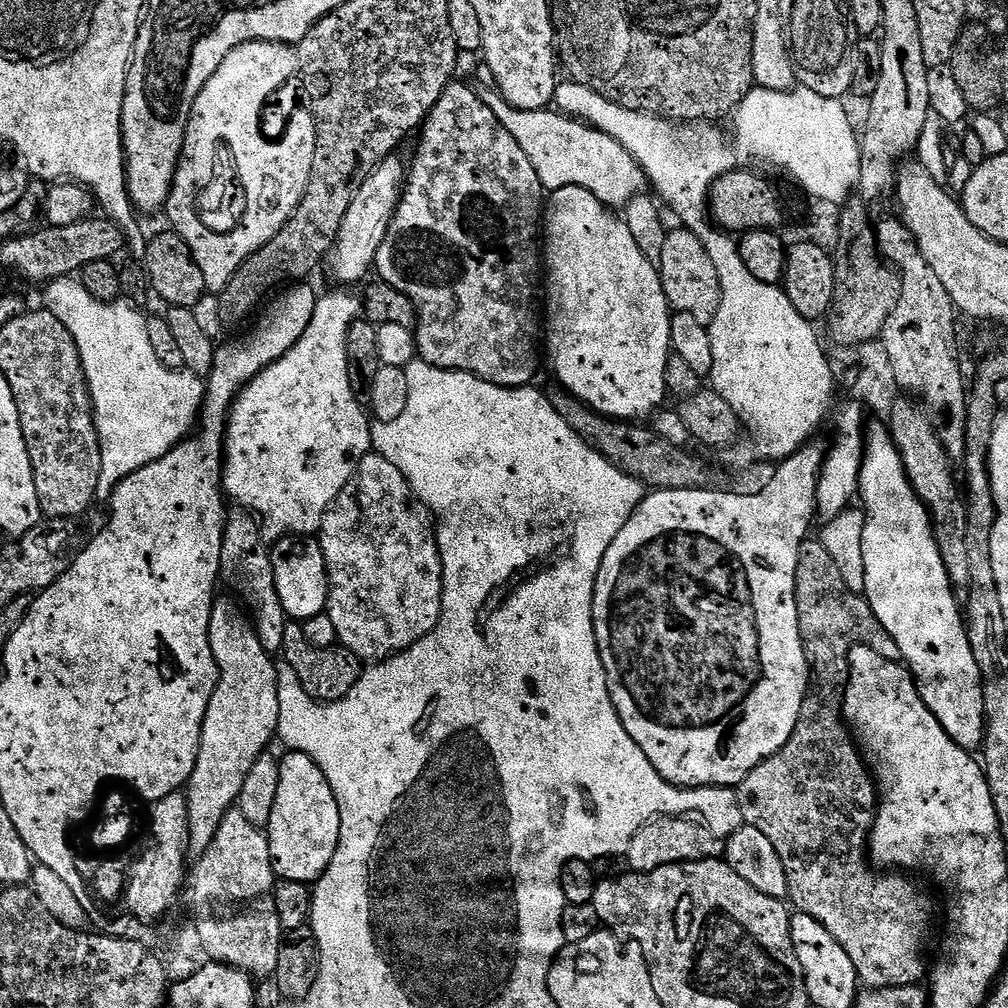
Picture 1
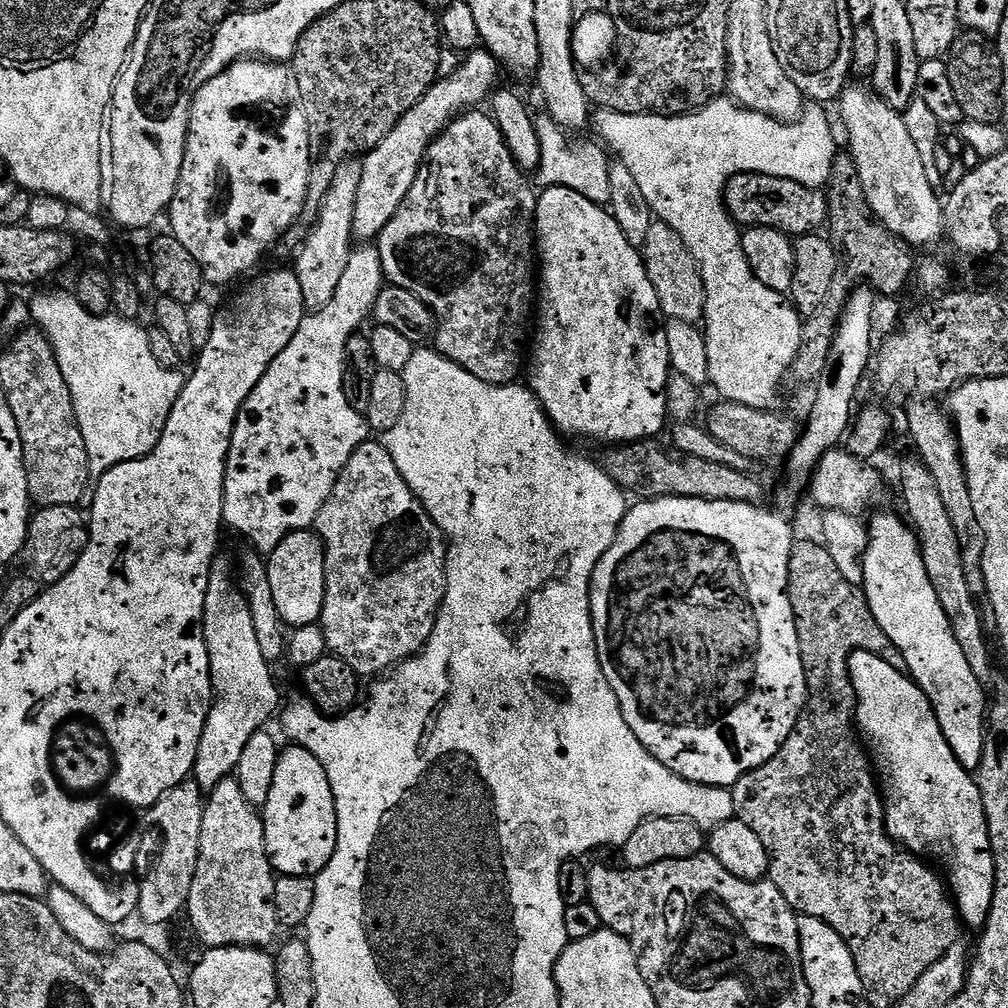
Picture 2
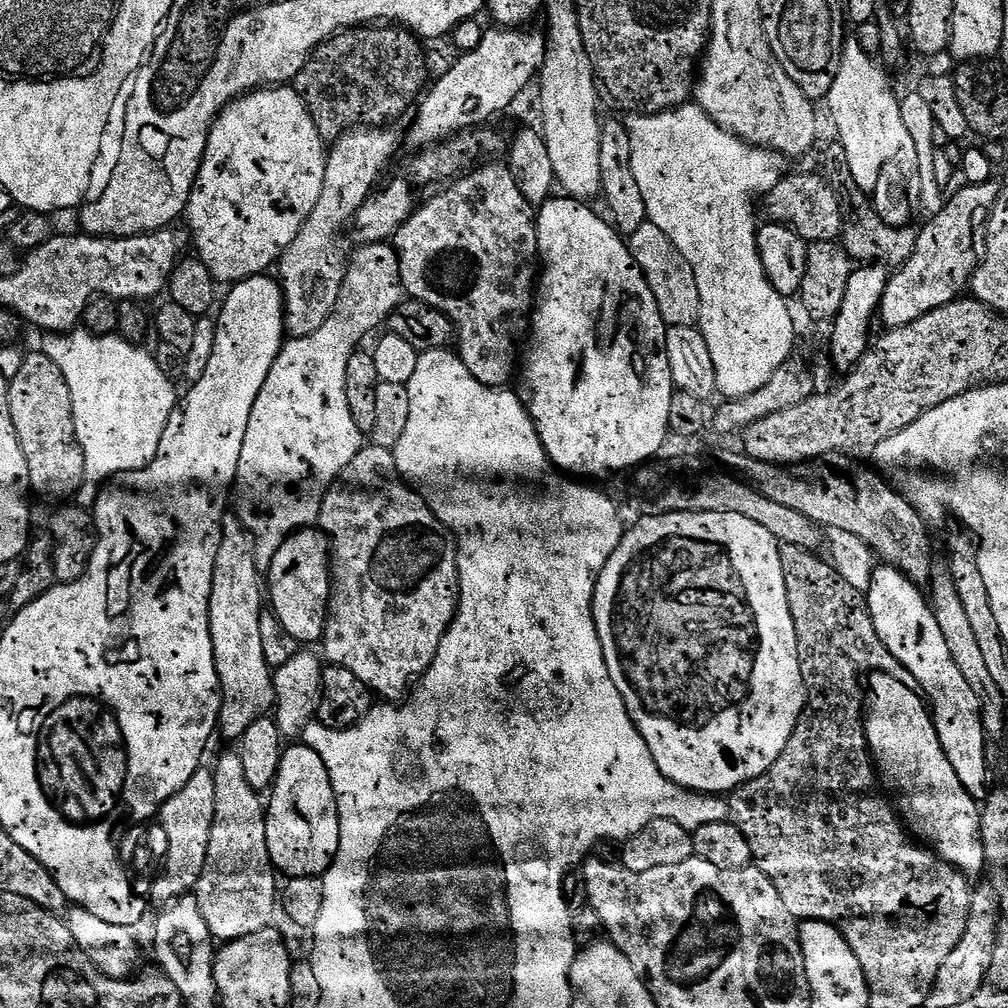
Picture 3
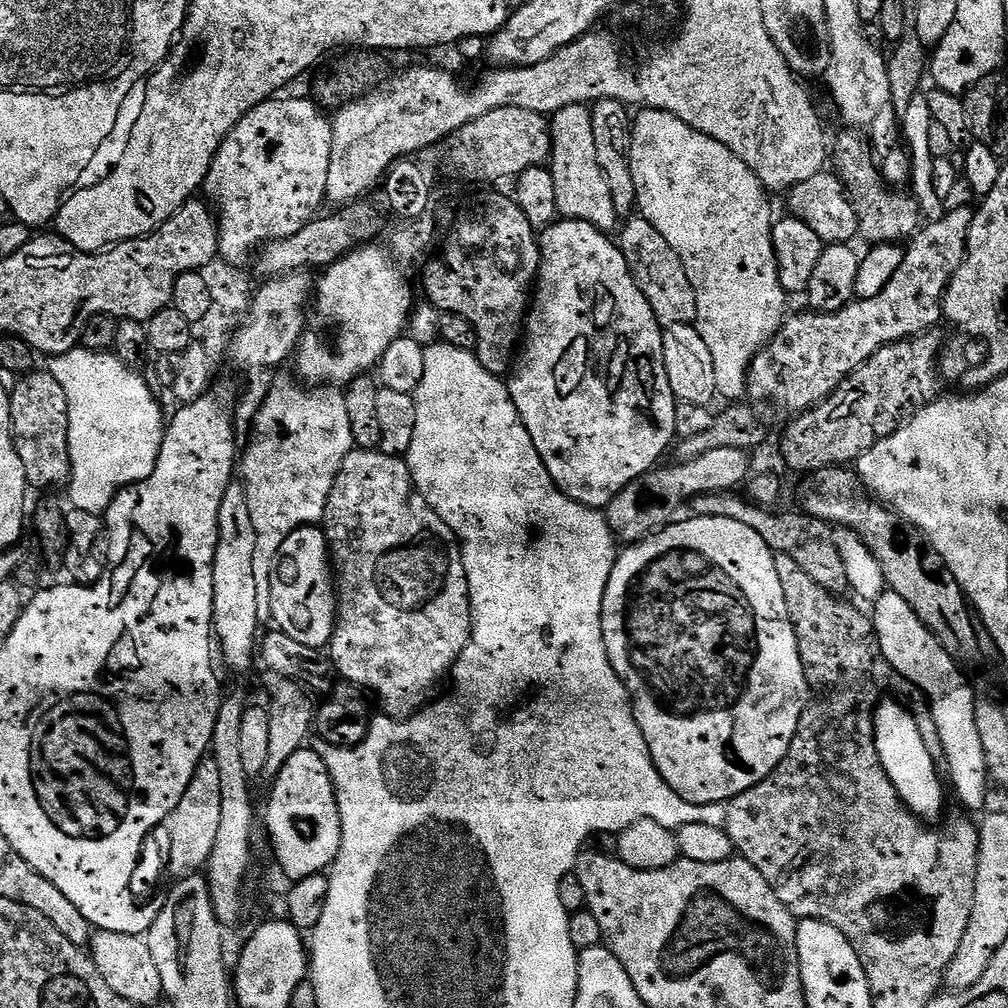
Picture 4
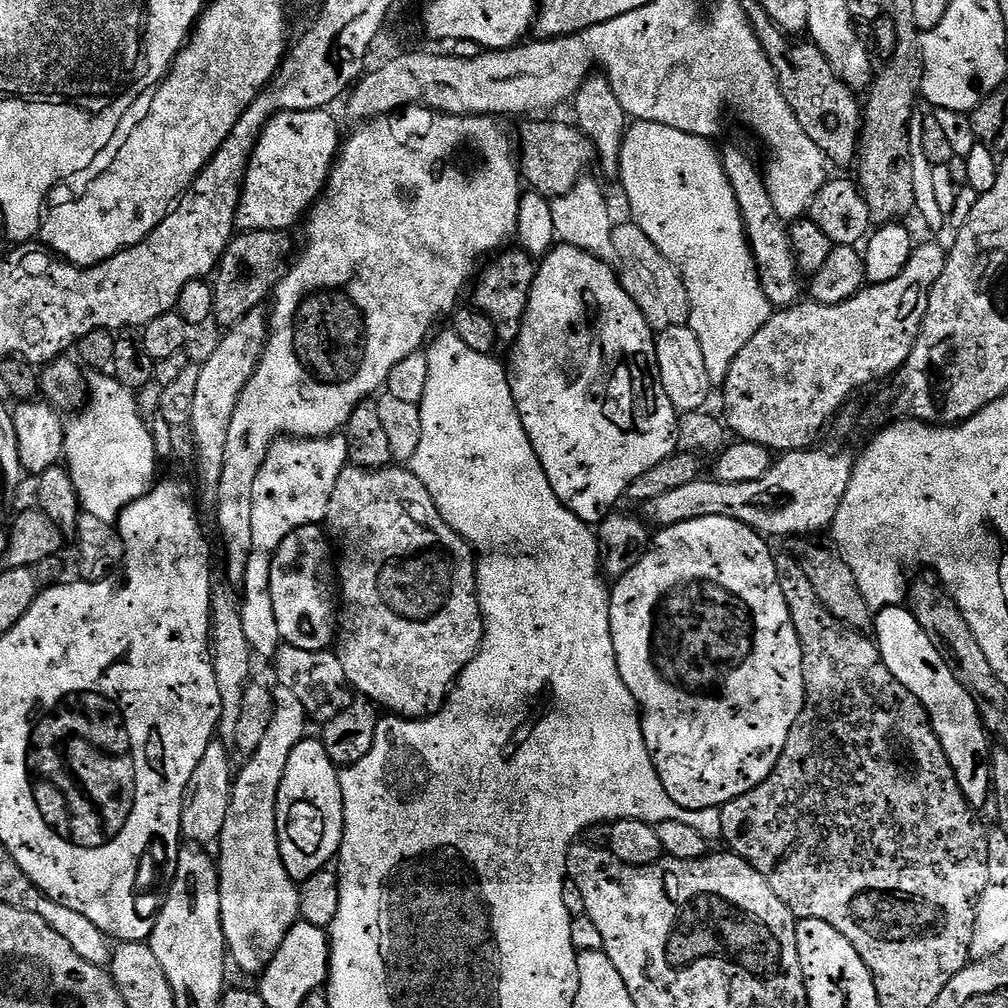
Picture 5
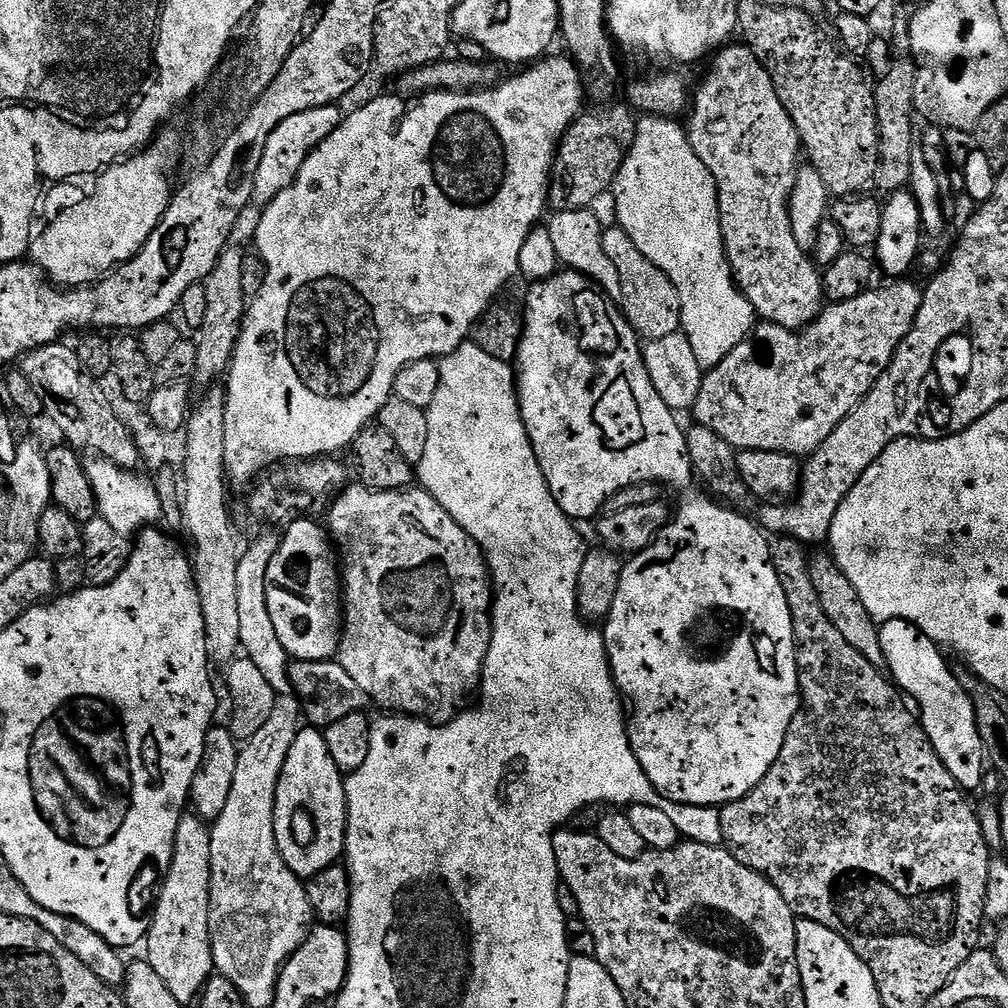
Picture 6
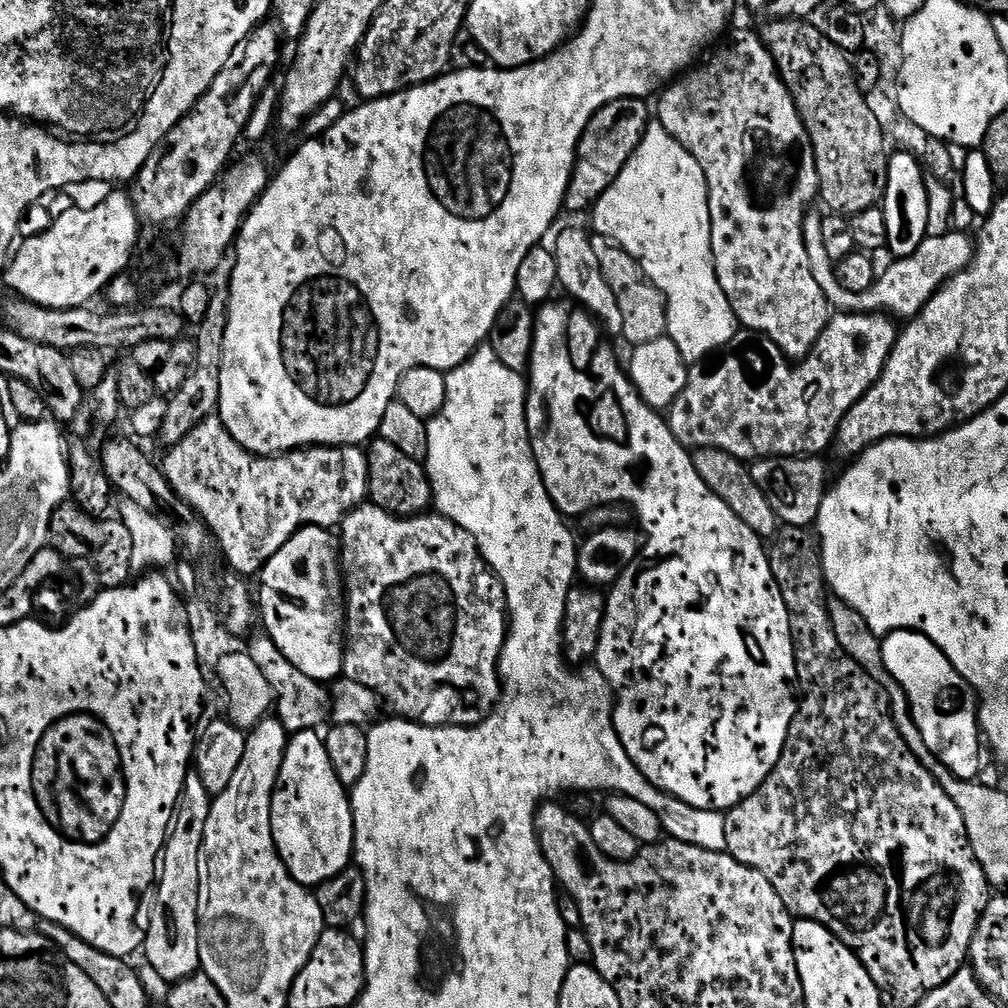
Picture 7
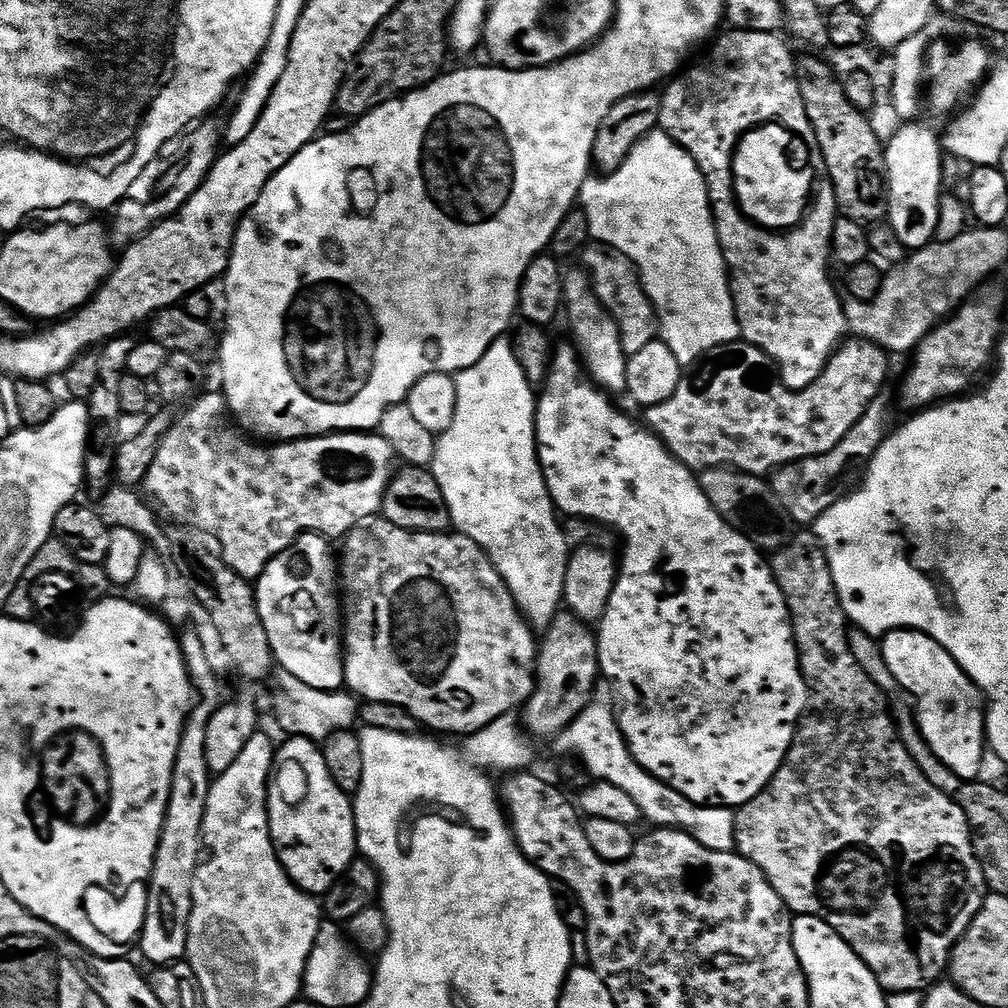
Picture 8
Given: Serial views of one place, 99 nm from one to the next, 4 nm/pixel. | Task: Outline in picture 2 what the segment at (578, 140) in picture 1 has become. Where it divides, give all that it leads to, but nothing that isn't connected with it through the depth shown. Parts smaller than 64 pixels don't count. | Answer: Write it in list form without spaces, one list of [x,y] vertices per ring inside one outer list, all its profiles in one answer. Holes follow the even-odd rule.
[[[544,114],[536,123],[537,134],[541,142],[541,164],[536,171],[536,177],[541,187],[568,188],[601,206],[607,205],[610,198],[611,161],[607,151],[601,146],[586,144],[570,146],[566,144],[565,129],[556,124],[551,116]],[[609,159],[609,160],[608,160]]]

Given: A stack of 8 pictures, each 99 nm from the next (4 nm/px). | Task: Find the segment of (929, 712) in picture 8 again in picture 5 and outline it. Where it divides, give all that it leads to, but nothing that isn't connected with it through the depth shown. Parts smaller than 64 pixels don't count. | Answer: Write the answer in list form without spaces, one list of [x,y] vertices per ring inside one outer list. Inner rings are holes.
[[[907,607],[879,609],[874,616],[874,639],[876,645],[880,647],[882,662],[886,662],[886,670],[890,670],[890,674],[894,674],[894,678],[898,678],[898,682],[902,682],[902,686],[906,686],[906,690],[910,690],[913,698],[927,712],[928,722],[932,725],[934,734],[954,770],[954,778],[958,778],[958,786],[962,790],[966,802],[977,810],[983,809],[983,804],[989,803],[992,790],[989,776],[990,745],[988,746],[988,742],[990,743],[990,736],[980,723],[975,702],[970,694],[958,682],[958,678],[954,678],[954,674],[950,674],[950,666],[946,666],[942,654],[936,649],[934,642],[930,642],[930,638],[926,638],[926,630],[922,630],[922,626],[918,626],[918,618],[914,618],[914,614]]]

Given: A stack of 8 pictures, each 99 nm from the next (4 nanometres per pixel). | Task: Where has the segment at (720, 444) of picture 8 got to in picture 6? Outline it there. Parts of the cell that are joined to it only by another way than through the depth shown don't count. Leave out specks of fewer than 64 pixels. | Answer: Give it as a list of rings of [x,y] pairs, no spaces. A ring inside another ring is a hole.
[[[892,282],[889,283],[892,284],[889,288],[873,287],[871,290],[862,293],[858,298],[850,298],[841,304],[829,303],[817,316],[816,321],[803,330],[783,328],[777,324],[767,322],[757,323],[752,335],[743,340],[734,350],[730,350],[730,354],[716,368],[711,369],[705,375],[704,384],[700,387],[700,393],[696,399],[695,423],[714,430],[714,434],[718,434],[723,440],[730,442],[732,447],[737,450],[746,452],[750,450],[770,450],[771,452],[784,452],[787,456],[797,458],[811,456],[813,452],[818,450],[818,446],[822,446],[822,442],[826,442],[826,438],[830,438],[830,434],[834,434],[836,427],[861,404],[864,395],[876,385],[878,378],[892,365],[892,360],[900,349],[900,343],[906,338],[906,334],[910,334],[910,330],[918,318],[918,310],[924,301],[924,293],[921,285],[904,283],[908,282]]]

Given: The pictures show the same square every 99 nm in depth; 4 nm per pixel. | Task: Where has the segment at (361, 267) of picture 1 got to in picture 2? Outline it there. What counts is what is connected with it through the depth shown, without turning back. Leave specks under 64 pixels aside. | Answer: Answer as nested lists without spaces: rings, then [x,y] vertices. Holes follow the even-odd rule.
[[[469,52],[463,60],[464,65],[457,76],[445,75],[437,79],[430,91],[420,99],[418,106],[411,108],[398,122],[398,126],[394,126],[394,130],[382,138],[380,145],[363,157],[352,231],[357,241],[375,241],[379,237],[390,218],[398,214],[398,206],[402,206],[406,194],[410,194],[410,186],[414,186],[414,178],[418,178],[426,154],[436,139],[451,126],[452,121],[469,110],[479,109],[483,105],[480,103],[484,99],[485,103],[497,91],[502,69],[491,52]]]

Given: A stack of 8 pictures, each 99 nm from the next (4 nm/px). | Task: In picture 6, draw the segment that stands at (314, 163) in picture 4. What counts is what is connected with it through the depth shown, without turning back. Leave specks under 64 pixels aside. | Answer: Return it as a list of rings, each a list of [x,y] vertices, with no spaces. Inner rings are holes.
[[[327,104],[309,112],[294,114],[294,118],[286,118],[286,122],[282,122],[278,130],[270,134],[270,142],[266,142],[266,150],[262,154],[262,162],[256,175],[256,196],[259,199],[269,202],[275,199],[283,188],[288,188],[295,182],[296,175],[302,170],[310,153],[326,138],[330,138],[334,130],[338,130],[342,119],[342,112],[338,109],[336,104]]]

